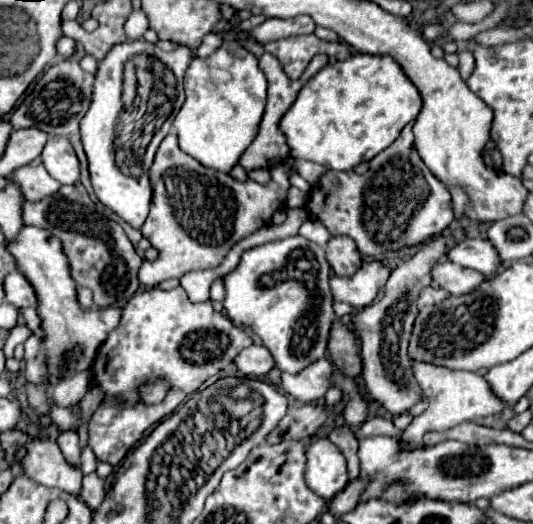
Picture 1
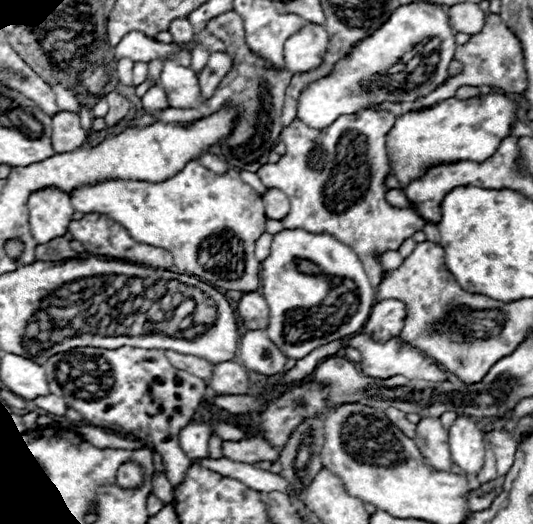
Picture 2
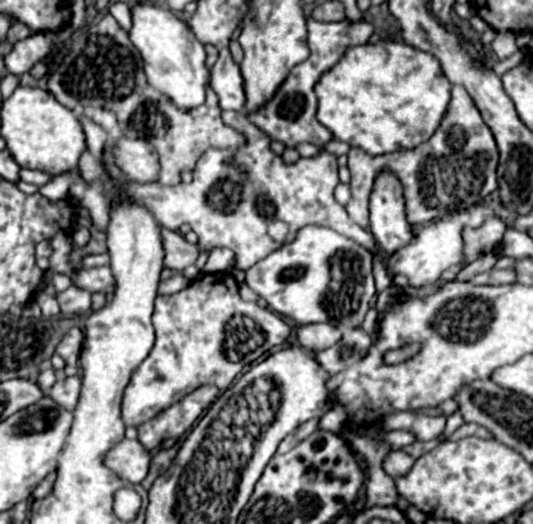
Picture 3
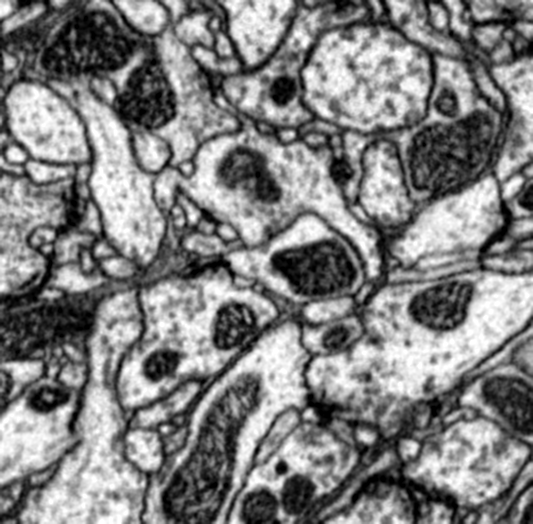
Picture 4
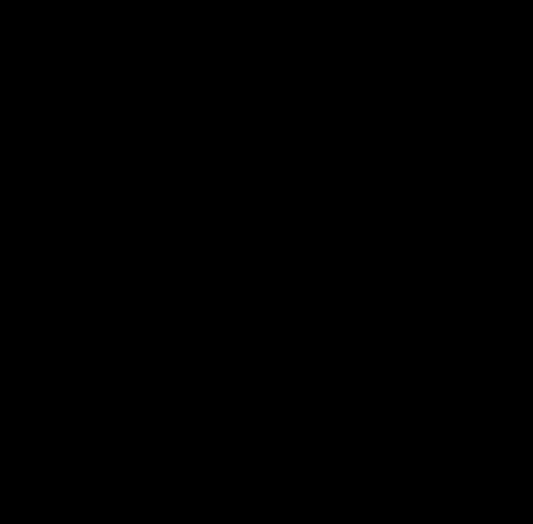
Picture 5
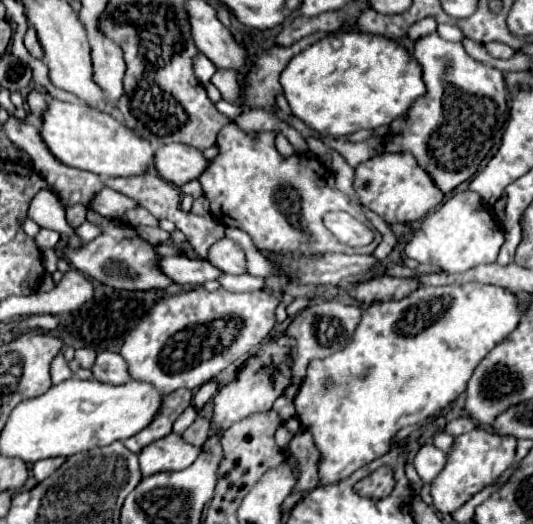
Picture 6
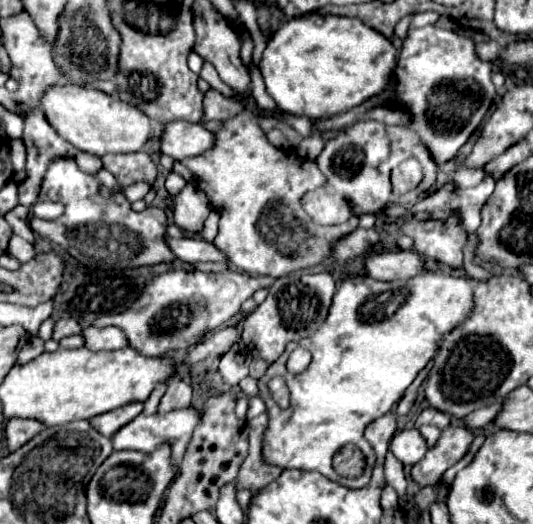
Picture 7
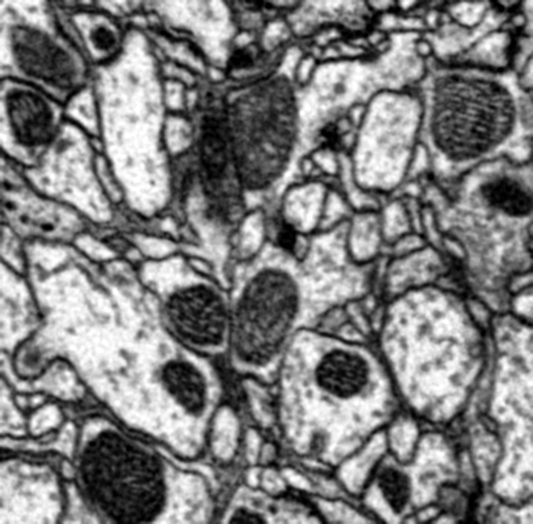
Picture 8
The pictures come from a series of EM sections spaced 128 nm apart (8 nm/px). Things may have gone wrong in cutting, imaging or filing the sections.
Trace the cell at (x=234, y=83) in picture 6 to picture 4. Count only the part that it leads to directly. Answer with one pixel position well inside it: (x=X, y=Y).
(x=224, y=48)

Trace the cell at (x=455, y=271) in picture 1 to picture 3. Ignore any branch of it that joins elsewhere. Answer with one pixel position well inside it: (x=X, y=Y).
(x=531, y=271)

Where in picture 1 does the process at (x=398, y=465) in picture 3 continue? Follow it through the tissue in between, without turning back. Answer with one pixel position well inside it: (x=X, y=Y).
(x=326, y=475)

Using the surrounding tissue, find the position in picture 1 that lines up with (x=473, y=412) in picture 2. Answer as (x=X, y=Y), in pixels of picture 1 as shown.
(x=471, y=231)

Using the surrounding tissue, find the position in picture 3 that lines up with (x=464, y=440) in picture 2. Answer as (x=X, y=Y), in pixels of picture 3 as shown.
(x=531, y=235)

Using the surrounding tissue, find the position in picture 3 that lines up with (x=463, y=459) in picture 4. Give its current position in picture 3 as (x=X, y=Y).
(x=466, y=479)

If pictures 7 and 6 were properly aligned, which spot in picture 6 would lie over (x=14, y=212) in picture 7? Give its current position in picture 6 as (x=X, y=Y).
(x=36, y=243)

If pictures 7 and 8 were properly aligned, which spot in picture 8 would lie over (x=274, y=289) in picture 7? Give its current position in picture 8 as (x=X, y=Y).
(x=214, y=290)

